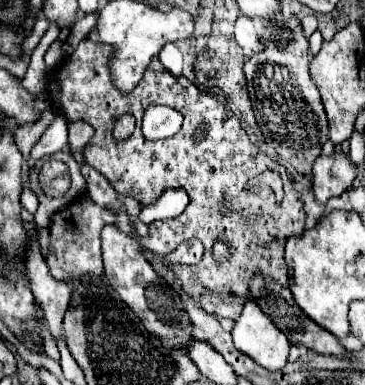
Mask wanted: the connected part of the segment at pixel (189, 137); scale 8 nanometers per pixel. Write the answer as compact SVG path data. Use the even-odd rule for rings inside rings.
M85 37L77 49L71 53L71 57L65 57L61 61L61 65L57 69L53 69L53 77L47 85L47 91L49 91L49 97L51 97L51 107L59 109L61 115L67 119L67 121L87 121L89 125L95 127L95 137L93 141L85 147L85 161L95 167L99 173L103 173L111 185L121 193L121 195L133 195L141 205L151 205L155 203L161 193L163 193L163 187L181 187L187 191L189 195L189 205L187 209L179 215L179 217L173 217L173 219L163 219L163 221L155 221L149 224L149 237L143 237L140 241L141 245L145 249L151 249L153 253L157 255L167 255L171 251L175 251L179 247L181 241L187 241L187 239L199 239L203 245L205 245L205 255L201 259L201 263L197 265L181 265L175 269L175 275L179 279L179 283L183 285L183 289L201 303L201 307L205 307L207 313L213 313L213 315L219 315L219 317L229 317L229 319L237 319L241 315L241 309L243 309L243 303L247 299L255 299L263 311L271 317L271 321L275 325L279 325L279 329L287 335L287 339L293 343L293 345L303 345L315 353L321 353L321 355L335 355L335 357L341 357L341 359L349 359L349 351L339 343L339 339L335 335L331 335L331 331L319 327L315 321L311 321L303 311L301 307L295 303L291 291L289 291L289 273L287 273L287 265L285 265L285 239L291 237L291 235L301 235L303 229L305 229L305 209L303 209L303 201L299 197L299 193L293 189L291 185L291 177L287 173L287 169L283 165L279 165L277 161L271 161L265 153L261 153L253 143L251 139L247 137L247 133L243 131L239 119L233 115L233 111L225 105L225 103L219 103L219 99L211 97L211 95L205 95L201 93L189 79L185 77L175 77L171 75L161 63L159 59L155 57L153 63L147 67L147 71L143 73L143 79L135 85L135 89L131 89L129 93L121 93L115 85L113 85L113 79L111 79L111 73L107 69L107 59L111 57L113 49L111 45L103 45L103 43L97 43L89 37ZM149 105L167 105L179 113L183 113L185 121L183 121L183 127L181 131L171 137L171 139L163 139L163 141L147 141L141 133L141 119L145 115L145 109ZM123 113L131 113L135 115L137 119L137 127L135 127L135 133L121 141L119 145L115 143L111 131L113 131L113 123L119 115ZM197 127L203 127L205 129L205 137L203 141L195 141L193 135L195 135L195 129ZM267 169L273 169L273 171L279 171L281 177L283 177L283 187L285 187L285 199L277 205L273 203L271 195L267 197L265 193L247 193L245 191L245 183L247 179L267 171ZM215 239L225 239L231 247L233 247L233 257L237 259L231 259L227 265L217 265L213 261L213 255L211 255L211 247L213 247L213 241Z

